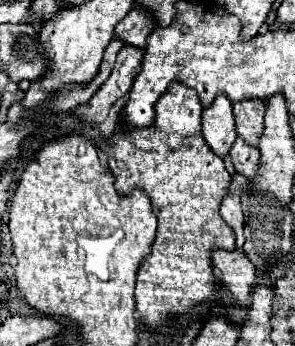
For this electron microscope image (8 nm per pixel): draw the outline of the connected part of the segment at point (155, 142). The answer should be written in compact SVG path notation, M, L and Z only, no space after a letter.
M173 82L155 104L155 124L143 130L125 130L125 124L119 122L113 134L99 142L117 178L119 194L135 188L145 190L157 216L157 236L151 254L137 270L135 286L137 316L153 328L169 322L171 314L185 314L195 304L209 300L215 294L211 250L235 248L235 232L219 214L231 174L201 136L201 110L195 90Z

